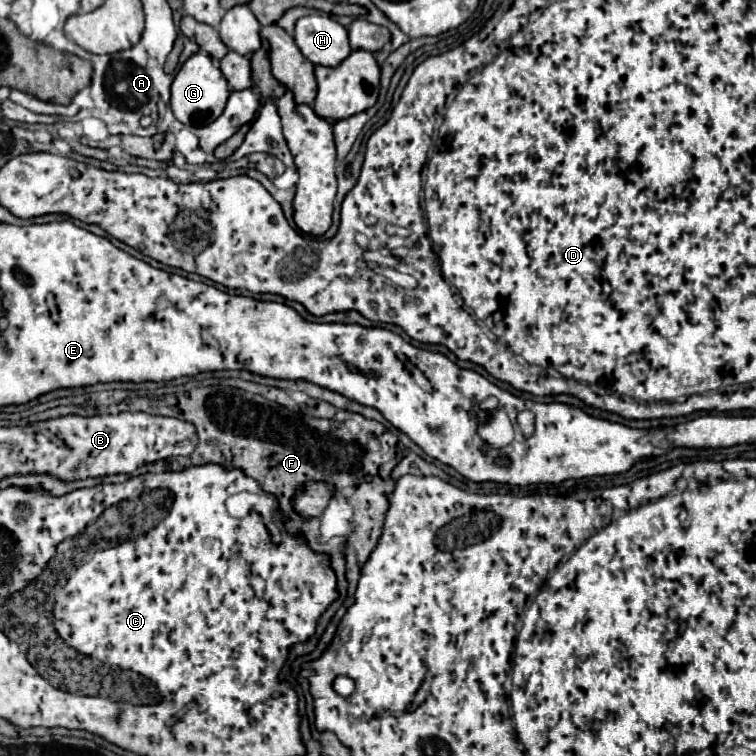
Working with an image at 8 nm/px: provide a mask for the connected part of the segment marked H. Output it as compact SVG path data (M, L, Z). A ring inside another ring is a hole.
M327 14L299 18L293 38L303 56L319 66L339 66L351 54L347 28Z

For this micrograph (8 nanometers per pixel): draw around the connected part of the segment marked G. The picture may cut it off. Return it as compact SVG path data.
M199 50L181 66L181 70L177 72L177 76L171 84L171 108L179 122L183 122L187 126L207 126L215 118L219 118L219 114L223 112L223 108L227 104L229 94L231 94L231 90L227 86L227 80L221 74L217 62L207 52Z

